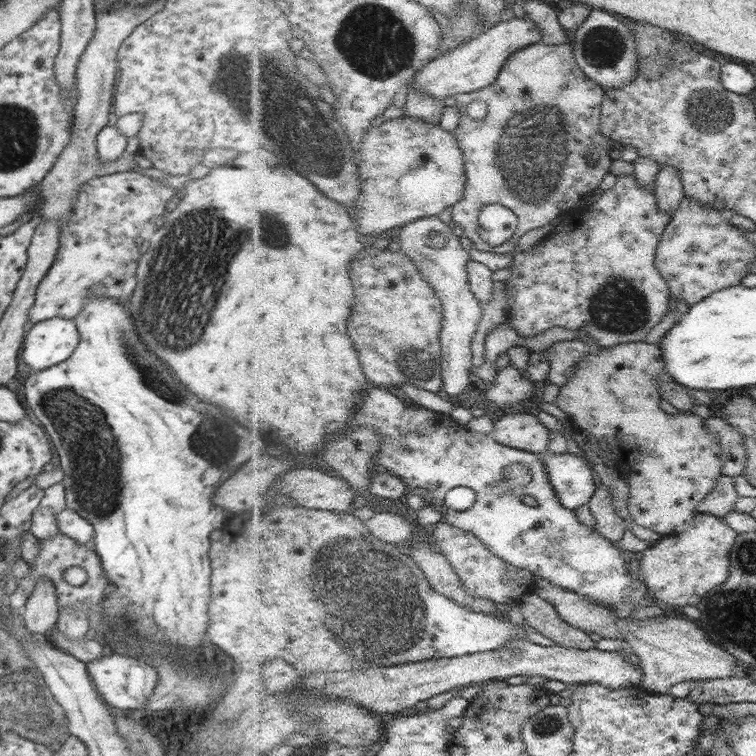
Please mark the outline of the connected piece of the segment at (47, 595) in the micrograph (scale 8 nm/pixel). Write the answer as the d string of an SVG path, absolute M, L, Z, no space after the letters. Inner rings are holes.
M46 577L36 583L21 609L27 630L38 637L56 628L59 611L56 587Z

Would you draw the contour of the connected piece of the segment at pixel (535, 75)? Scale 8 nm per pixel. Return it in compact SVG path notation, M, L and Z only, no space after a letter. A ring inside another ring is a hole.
M541 42L514 53L508 60L506 67L502 70L502 74L500 78L498 78L498 82L491 84L485 89L476 91L476 101L486 103L489 108L489 113L483 119L472 118L472 116L468 114L467 108L464 107L464 105L459 104L460 112L462 112L463 117L460 126L455 132L461 140L462 148L465 149L468 185L465 199L453 207L453 218L459 229L463 231L463 234L468 236L475 243L476 248L483 251L491 250L491 252L498 254L510 253L512 250L516 250L516 247L520 244L520 240L522 240L522 236L526 236L530 230L542 228L542 226L547 224L547 222L550 222L550 220L554 222L555 218L559 218L560 211L566 212L566 210L570 211L574 208L582 207L589 195L592 195L594 190L598 190L598 188L602 186L602 182L606 180L606 176L612 173L615 161L614 158L612 158L612 150L615 148L616 140L606 136L601 131L603 106L605 104L605 99L607 98L607 91L608 90L606 90L600 82L590 78L590 76L586 74L585 70L581 68L581 65L578 64L574 42L556 45L548 45ZM594 154L596 154L596 163L591 162L591 160L594 159ZM496 203L505 204L519 214L519 229L517 230L517 233L513 236L511 242L507 242L507 244L503 244L502 246L491 246L481 235L479 224L481 212L484 208L486 208L489 204Z

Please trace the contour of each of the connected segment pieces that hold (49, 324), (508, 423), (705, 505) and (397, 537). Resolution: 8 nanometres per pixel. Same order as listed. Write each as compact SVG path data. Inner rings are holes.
M55 317L36 323L23 340L22 360L32 372L64 362L76 348L79 332L75 320Z
M531 413L503 414L495 423L493 435L498 442L543 455L549 451L552 432Z
M720 476L717 486L705 496L703 502L697 508L697 512L708 512L720 518L728 516L728 513L734 510L734 503L739 497L734 483L734 477Z
M384 512L384 514L375 514L366 521L366 525L369 526L372 533L376 534L376 537L388 543L408 544L412 543L414 524L408 522L404 517L404 514Z

